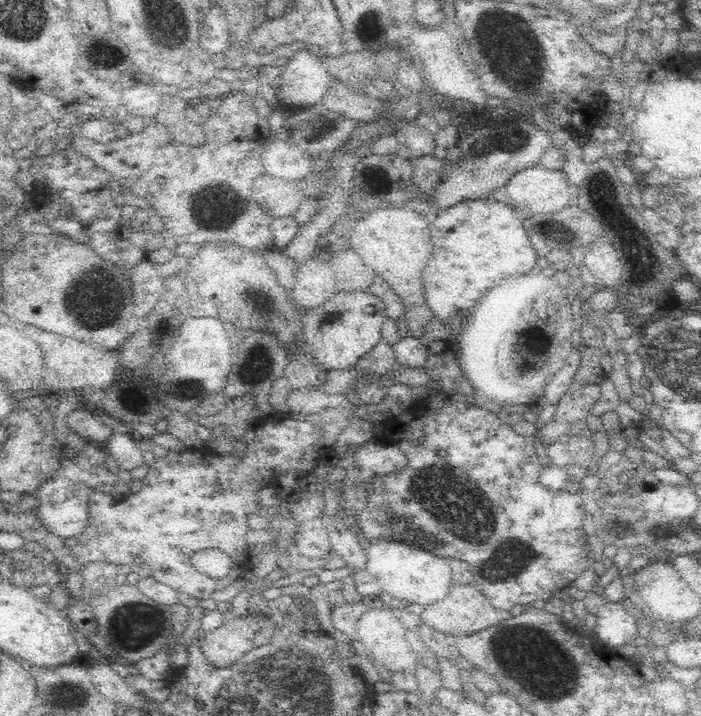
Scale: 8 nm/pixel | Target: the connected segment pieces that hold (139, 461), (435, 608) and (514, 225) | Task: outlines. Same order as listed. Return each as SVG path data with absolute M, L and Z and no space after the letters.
M125 431L112 434L103 447L118 462L120 469L131 471L149 460L148 455L140 449L140 443Z
M462 584L452 586L448 596L427 608L423 617L428 626L454 636L471 635L502 622L500 612L480 590Z
M480 198L459 202L431 217L429 228L434 254L430 264L424 268L424 286L428 288L424 292L426 292L426 304L430 304L428 308L438 320L446 320L448 316L460 310L470 310L492 286L502 284L502 280L516 278L518 274L528 274L528 270L534 266L534 262L537 262L537 252L530 244L528 232L522 228L524 213L515 208L506 206L494 198Z

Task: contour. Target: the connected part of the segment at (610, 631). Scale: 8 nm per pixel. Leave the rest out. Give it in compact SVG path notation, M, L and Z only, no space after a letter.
M588 594L588 611L596 613L596 636L606 646L624 646L630 644L638 634L636 618L622 606L601 596Z

